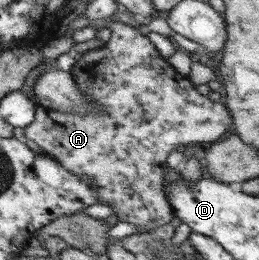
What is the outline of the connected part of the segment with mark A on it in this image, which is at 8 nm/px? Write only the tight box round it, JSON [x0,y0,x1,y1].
[25,22,234,233]

